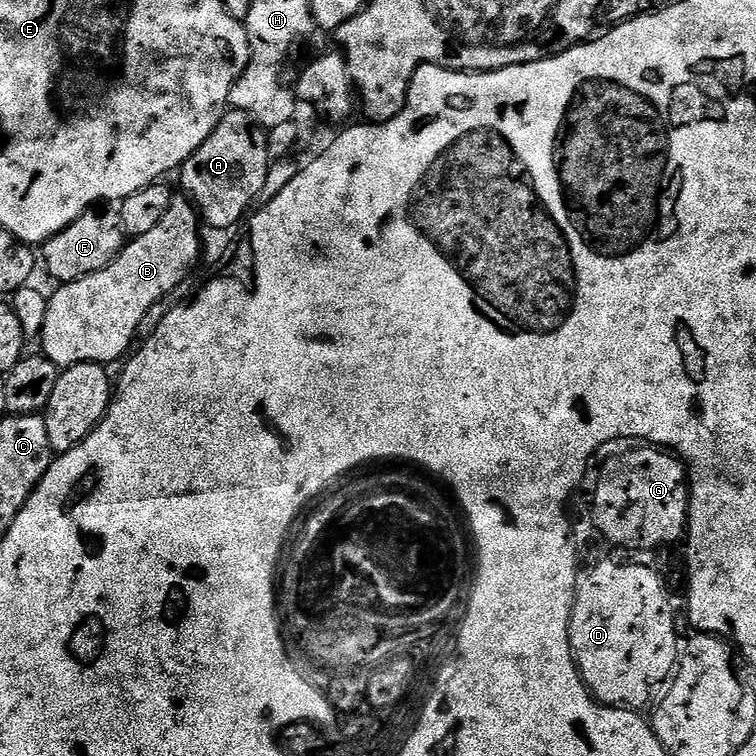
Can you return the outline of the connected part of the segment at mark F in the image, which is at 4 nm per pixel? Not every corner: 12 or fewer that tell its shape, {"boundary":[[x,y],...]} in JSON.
{"boundary":[[116,206],[88,208],[42,246],[60,284],[102,270],[124,247]]}

